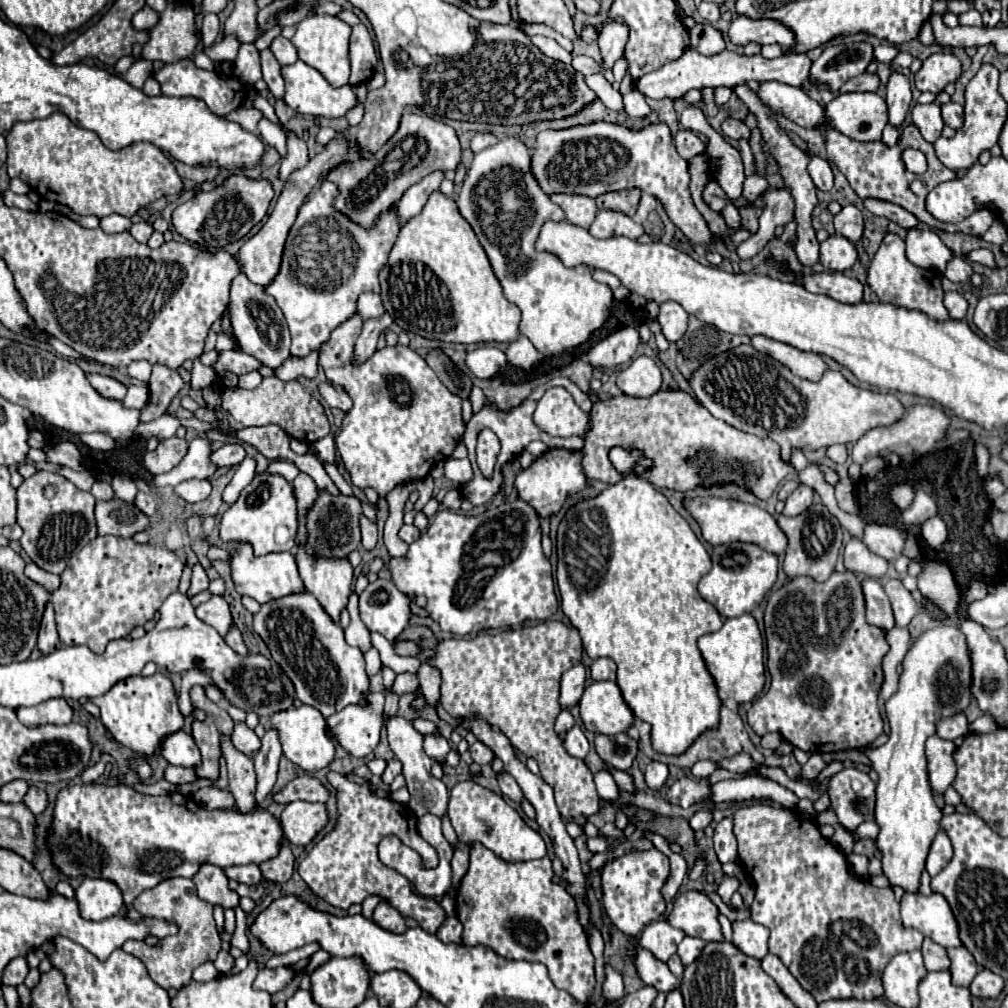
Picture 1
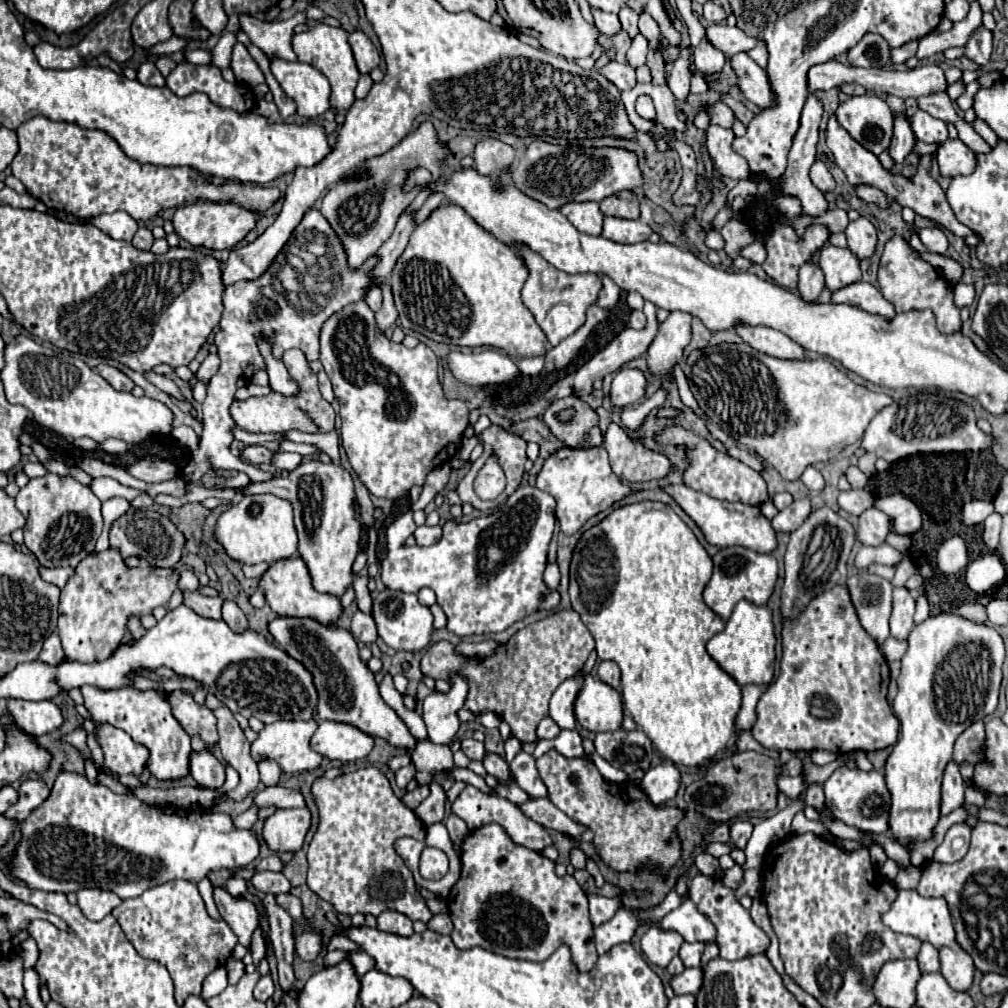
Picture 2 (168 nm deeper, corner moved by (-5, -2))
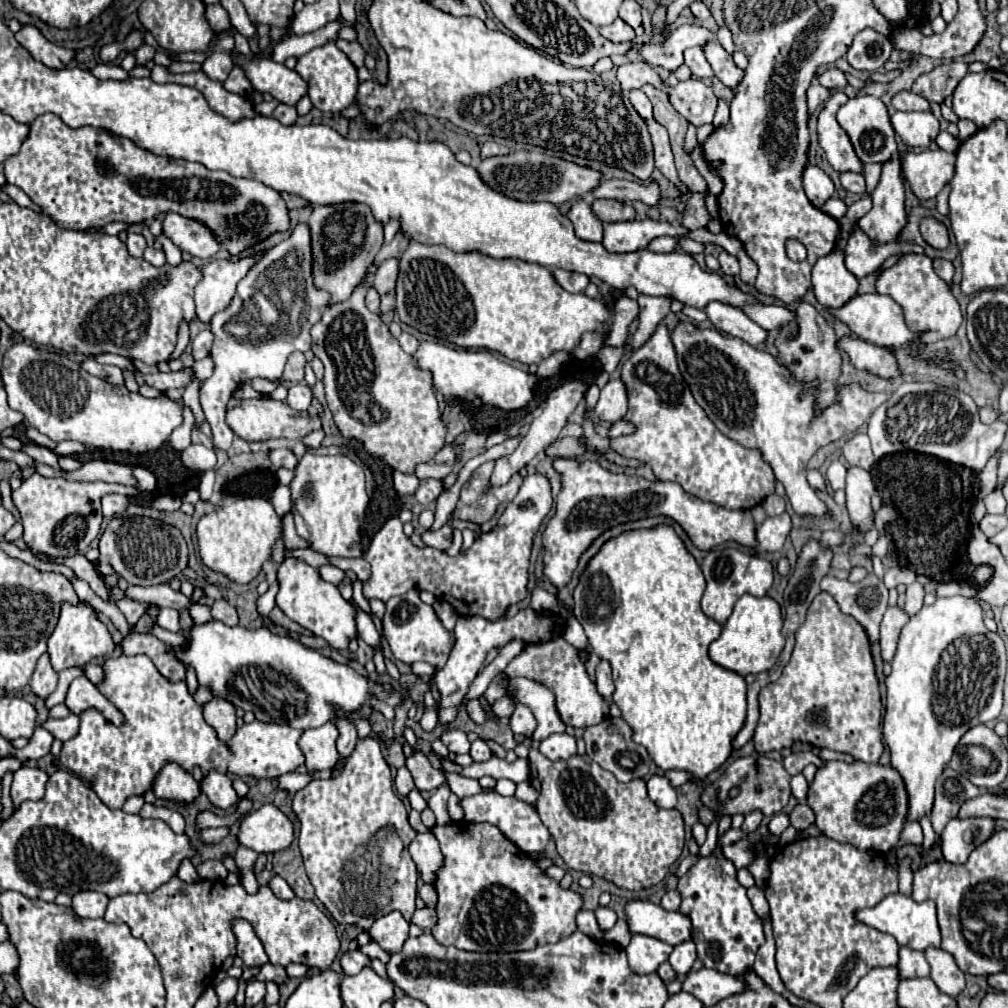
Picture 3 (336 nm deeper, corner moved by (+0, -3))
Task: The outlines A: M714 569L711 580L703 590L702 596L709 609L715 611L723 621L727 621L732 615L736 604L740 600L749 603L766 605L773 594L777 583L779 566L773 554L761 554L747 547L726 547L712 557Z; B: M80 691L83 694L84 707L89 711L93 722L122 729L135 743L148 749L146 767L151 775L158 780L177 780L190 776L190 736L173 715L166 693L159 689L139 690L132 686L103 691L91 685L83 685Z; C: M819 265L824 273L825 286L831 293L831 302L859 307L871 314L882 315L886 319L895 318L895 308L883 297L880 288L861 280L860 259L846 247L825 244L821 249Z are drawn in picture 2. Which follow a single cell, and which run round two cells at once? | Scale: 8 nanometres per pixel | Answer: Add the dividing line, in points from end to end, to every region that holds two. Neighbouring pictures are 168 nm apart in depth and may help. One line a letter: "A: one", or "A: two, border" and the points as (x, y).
A: one
B: one
C: two, border (860, 280), (841, 286), (832, 292)

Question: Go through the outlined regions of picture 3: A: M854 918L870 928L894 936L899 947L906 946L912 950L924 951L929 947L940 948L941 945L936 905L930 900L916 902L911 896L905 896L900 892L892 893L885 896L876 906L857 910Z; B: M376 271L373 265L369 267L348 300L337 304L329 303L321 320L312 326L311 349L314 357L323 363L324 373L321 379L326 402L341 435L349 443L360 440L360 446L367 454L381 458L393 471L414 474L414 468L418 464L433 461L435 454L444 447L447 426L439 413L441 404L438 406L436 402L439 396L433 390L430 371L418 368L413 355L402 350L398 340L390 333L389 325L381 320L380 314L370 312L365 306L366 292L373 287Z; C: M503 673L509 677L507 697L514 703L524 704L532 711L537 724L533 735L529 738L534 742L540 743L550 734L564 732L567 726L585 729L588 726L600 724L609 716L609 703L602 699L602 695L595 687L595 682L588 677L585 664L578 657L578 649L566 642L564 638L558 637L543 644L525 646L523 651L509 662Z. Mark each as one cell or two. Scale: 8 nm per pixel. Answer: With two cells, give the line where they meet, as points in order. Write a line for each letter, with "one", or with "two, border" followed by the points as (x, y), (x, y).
A: one
B: one
C: two, border (509, 677), (528, 677), (544, 685), (553, 694), (555, 709), (559, 718), (566, 726)

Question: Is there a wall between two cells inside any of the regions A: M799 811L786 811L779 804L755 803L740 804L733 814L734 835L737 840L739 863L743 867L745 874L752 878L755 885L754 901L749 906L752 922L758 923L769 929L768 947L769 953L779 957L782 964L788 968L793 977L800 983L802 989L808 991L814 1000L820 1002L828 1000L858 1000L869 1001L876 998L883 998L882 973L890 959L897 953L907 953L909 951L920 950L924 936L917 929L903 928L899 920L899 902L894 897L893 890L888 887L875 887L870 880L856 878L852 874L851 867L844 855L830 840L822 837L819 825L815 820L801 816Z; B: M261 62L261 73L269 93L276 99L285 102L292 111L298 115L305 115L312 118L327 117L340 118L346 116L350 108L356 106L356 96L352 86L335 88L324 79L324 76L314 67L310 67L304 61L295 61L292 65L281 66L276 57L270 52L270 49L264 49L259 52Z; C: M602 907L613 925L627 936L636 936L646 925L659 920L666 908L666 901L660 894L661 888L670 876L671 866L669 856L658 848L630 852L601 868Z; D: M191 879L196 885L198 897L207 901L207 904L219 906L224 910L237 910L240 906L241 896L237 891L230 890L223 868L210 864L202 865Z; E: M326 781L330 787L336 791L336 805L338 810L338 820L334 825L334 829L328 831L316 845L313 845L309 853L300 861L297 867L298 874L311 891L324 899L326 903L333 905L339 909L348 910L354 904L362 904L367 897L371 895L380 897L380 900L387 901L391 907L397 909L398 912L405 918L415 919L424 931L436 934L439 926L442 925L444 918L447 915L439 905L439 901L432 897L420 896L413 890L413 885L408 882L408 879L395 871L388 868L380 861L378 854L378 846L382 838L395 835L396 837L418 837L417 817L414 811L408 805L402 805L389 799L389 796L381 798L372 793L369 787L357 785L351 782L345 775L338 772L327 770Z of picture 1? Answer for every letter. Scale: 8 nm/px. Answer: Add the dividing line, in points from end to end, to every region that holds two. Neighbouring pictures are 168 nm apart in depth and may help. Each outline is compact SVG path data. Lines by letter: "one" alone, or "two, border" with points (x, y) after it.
A: one
B: two, border (281, 66), (279, 70), (284, 83), (283, 98)
C: one
D: one
E: one

